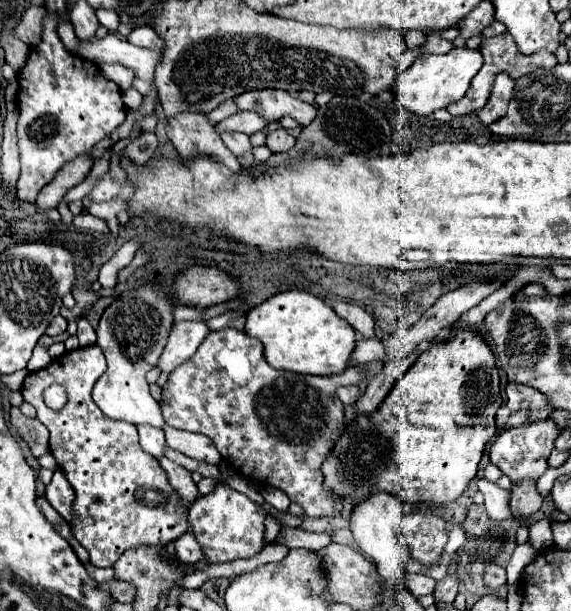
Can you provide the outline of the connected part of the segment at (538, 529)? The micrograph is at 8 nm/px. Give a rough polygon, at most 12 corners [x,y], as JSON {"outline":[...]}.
{"outline":[[542,519],[529,527],[528,540],[542,550],[553,543],[551,522]]}

